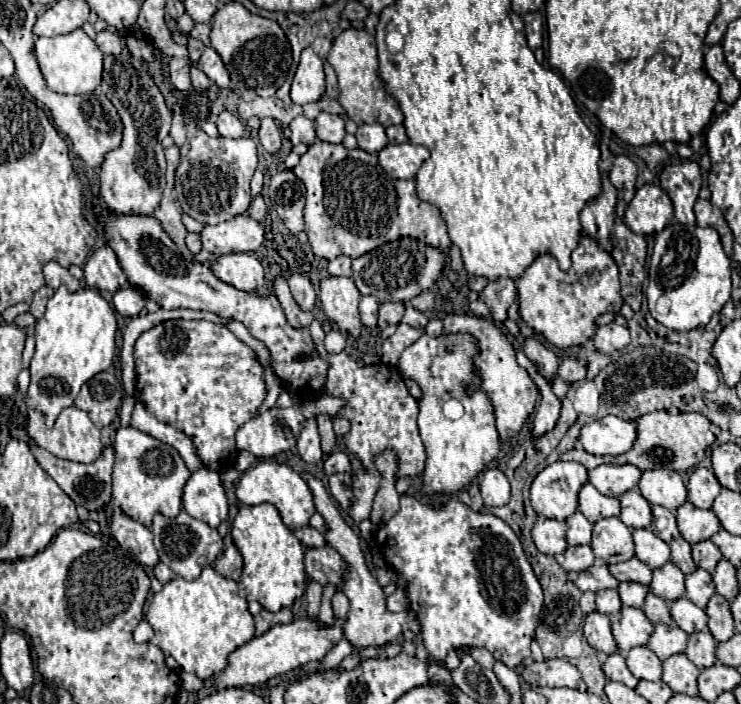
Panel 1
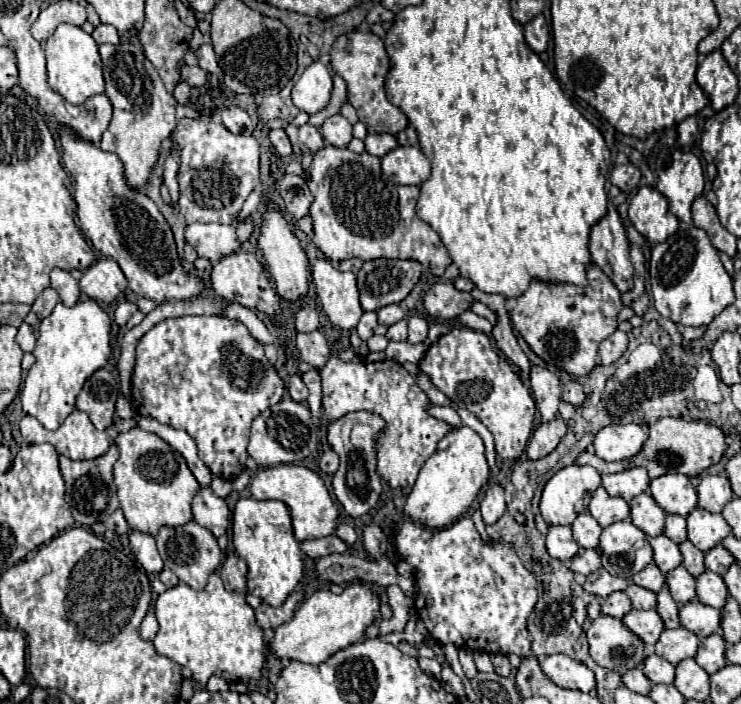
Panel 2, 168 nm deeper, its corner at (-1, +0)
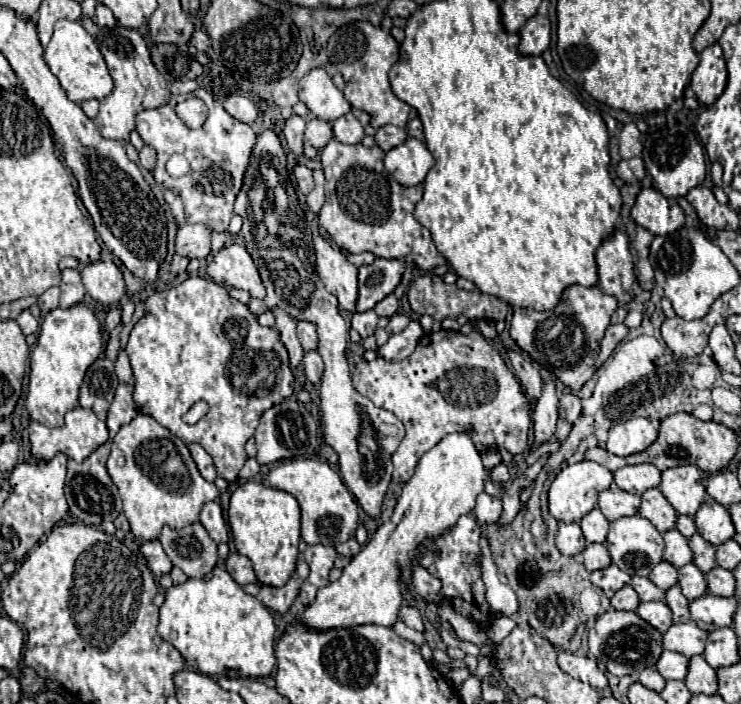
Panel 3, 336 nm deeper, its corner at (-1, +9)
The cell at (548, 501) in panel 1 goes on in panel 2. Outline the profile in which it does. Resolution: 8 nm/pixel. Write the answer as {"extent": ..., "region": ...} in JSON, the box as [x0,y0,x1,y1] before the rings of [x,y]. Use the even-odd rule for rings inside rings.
{"extent":[539,466,601,526],"region":[[[565,466],[561,468],[555,476],[551,476],[551,480],[545,484],[543,494],[541,494],[541,502],[539,502],[539,510],[541,516],[547,524],[563,524],[569,526],[581,512],[587,510],[585,498],[589,502],[589,494],[593,494],[593,490],[597,490],[601,486],[601,476],[593,466]]]}

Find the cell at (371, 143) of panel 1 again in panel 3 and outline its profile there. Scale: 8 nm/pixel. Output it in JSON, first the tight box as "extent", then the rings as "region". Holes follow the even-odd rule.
{"extent":[375,125,407,151],"region":[[[385,125],[385,127],[381,127],[381,129],[377,131],[377,135],[375,135],[375,141],[377,141],[377,145],[379,145],[383,151],[389,151],[389,149],[401,145],[405,139],[407,139],[405,129],[395,127],[395,125]]]}

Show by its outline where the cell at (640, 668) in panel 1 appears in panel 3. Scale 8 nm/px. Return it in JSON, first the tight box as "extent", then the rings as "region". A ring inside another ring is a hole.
{"extent":[657,651,689,681],"region":[[[663,651],[661,659],[657,661],[657,671],[669,681],[683,681],[687,677],[687,669],[689,669],[689,659],[681,653],[675,651]]]}

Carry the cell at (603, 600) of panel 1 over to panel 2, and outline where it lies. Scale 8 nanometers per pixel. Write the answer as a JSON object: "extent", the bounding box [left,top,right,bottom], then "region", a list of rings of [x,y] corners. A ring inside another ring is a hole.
{"extent":[601,592,631,618],"region":[[[613,592],[605,598],[603,606],[601,606],[601,612],[603,614],[609,614],[613,618],[623,618],[627,612],[631,610],[631,602],[629,598],[623,594],[623,592]]]}

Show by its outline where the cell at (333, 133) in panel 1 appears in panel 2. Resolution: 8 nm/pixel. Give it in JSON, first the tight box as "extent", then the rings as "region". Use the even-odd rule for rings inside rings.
{"extent":[319,114,353,146],"region":[[[335,114],[331,118],[327,118],[323,122],[323,126],[319,126],[319,132],[325,140],[325,144],[331,144],[331,146],[347,146],[349,140],[353,138],[351,134],[351,124],[341,116],[341,114]]]}

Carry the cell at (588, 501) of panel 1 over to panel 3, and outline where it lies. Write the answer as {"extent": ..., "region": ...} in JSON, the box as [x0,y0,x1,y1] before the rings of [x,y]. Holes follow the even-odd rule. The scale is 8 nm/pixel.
{"extent":[599,487,641,521],"region":[[[611,487],[599,495],[599,509],[609,521],[615,521],[627,515],[637,515],[639,505],[641,505],[639,495],[621,491],[617,487]]]}

